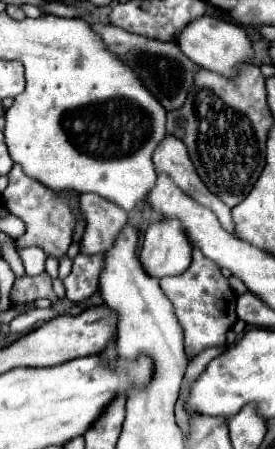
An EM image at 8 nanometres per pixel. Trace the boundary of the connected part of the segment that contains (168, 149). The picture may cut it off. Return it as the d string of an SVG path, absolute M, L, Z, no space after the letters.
M167 134L167 138L157 146L153 154L153 164L157 174L167 174L189 198L213 210L213 214L219 218L225 230L229 230L231 234L237 234L233 218L231 218L231 208L225 206L215 194L211 194L207 186L203 186L201 178L195 172L195 166L191 164L187 156L187 148L179 138Z

